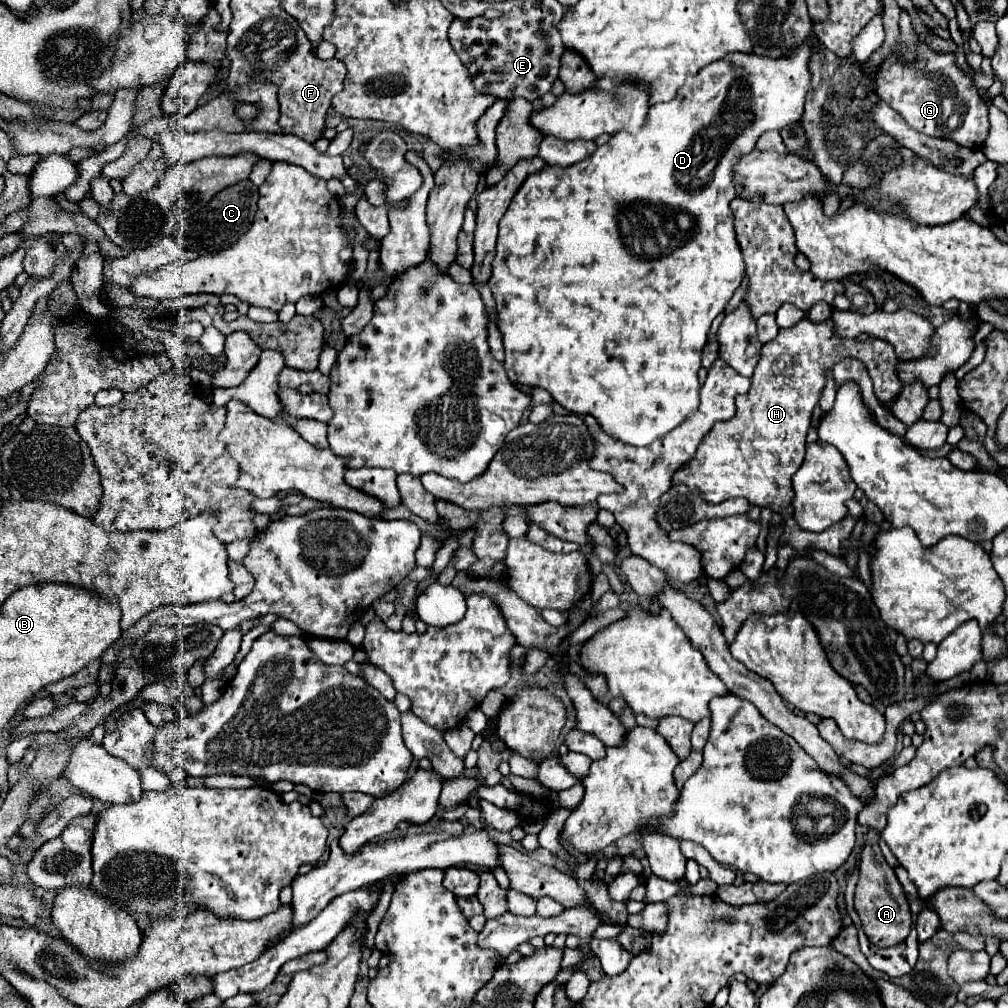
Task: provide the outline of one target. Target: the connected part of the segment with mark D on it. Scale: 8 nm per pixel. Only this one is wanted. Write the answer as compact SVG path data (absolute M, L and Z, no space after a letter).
M806 37L802 43L794 43L788 55L776 59L756 53L730 53L724 59L706 65L696 75L688 75L688 85L680 89L680 93L672 101L652 105L650 119L640 131L618 131L606 145L600 145L590 155L590 159L584 159L566 169L548 165L540 173L526 177L526 181L514 195L508 211L500 219L498 247L496 257L492 261L492 277L488 281L498 309L498 329L502 331L504 339L506 369L514 383L528 387L544 387L552 395L552 399L568 411L594 415L608 435L638 447L664 437L698 409L700 387L696 373L700 369L702 347L706 345L712 321L718 313L726 309L746 269L732 227L734 215L730 209L730 201L738 197L742 191L742 185L734 179L734 165L742 159L742 155L754 151L762 133L782 131L784 127L800 121L804 113L806 95L812 89L812 39L816 37Z

